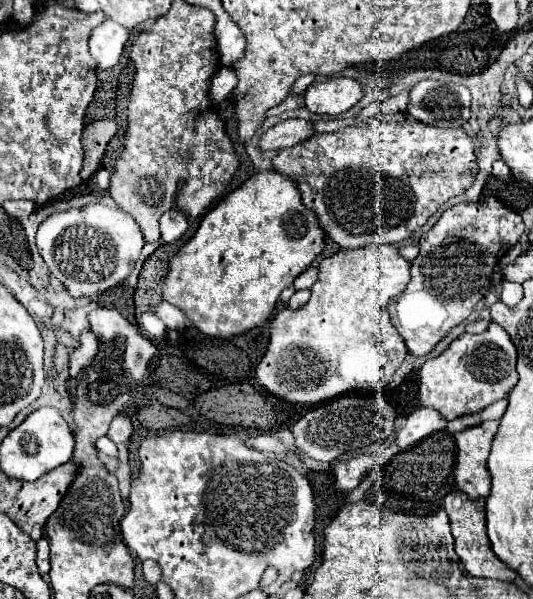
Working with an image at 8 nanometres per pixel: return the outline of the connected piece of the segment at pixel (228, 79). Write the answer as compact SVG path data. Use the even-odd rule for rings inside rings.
M221 68L215 78L213 78L213 86L211 86L211 100L215 106L221 106L229 100L231 90L235 90L237 86L237 74L231 68Z

